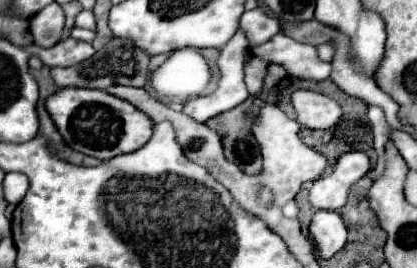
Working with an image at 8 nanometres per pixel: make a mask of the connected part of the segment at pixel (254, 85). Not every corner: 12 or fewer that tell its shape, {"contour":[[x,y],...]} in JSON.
{"contour":[[252,55],[245,64],[250,96],[261,92],[269,65]]}

